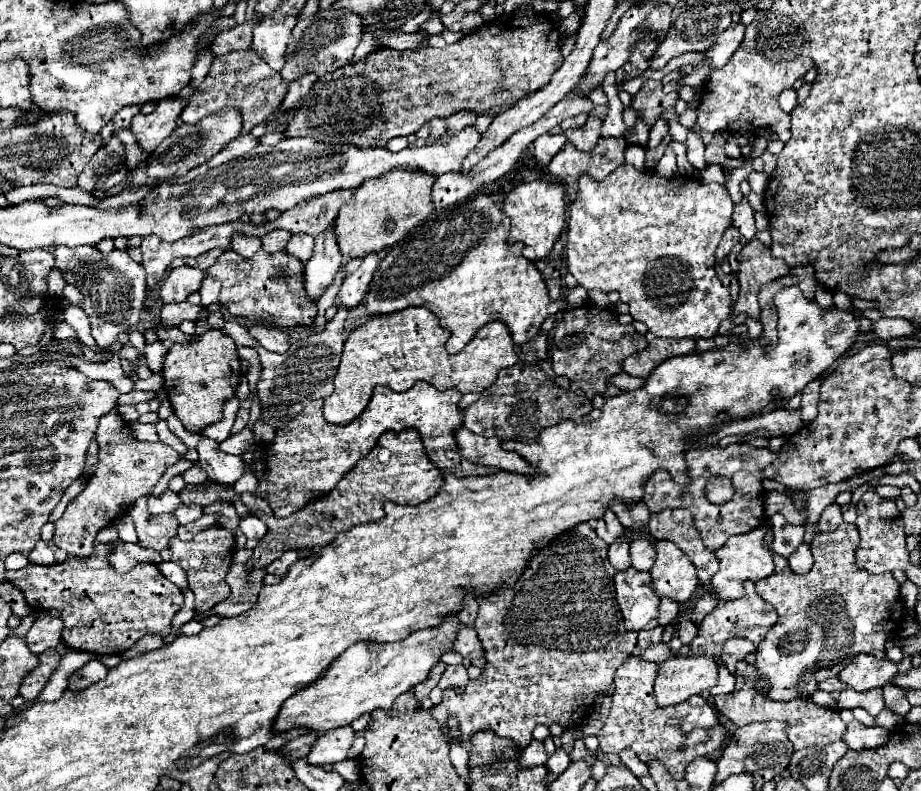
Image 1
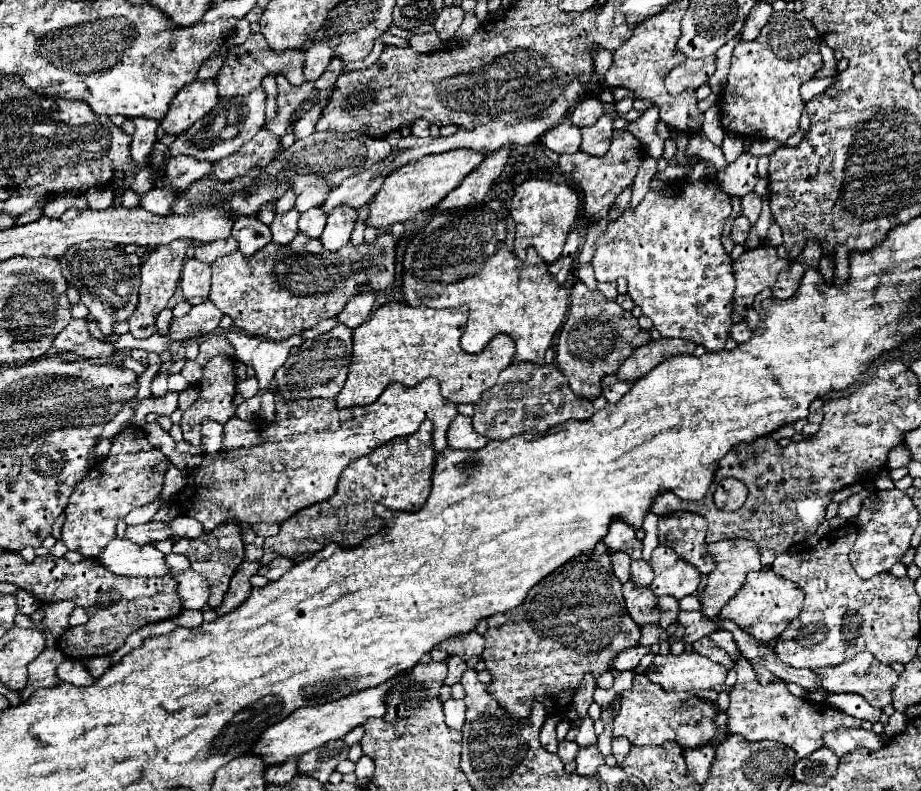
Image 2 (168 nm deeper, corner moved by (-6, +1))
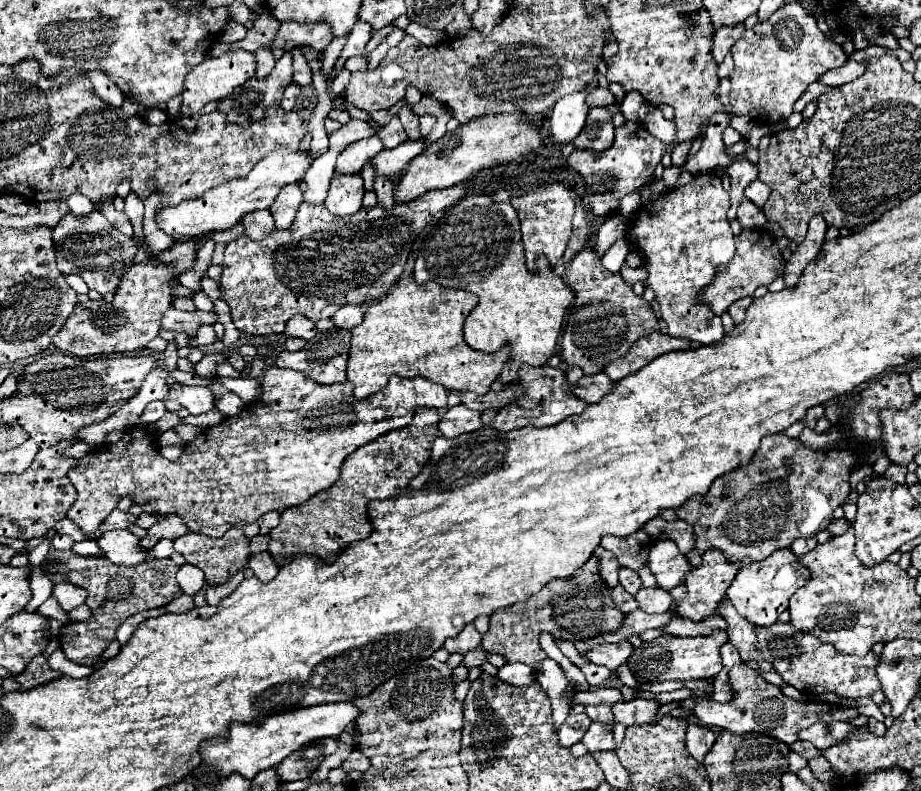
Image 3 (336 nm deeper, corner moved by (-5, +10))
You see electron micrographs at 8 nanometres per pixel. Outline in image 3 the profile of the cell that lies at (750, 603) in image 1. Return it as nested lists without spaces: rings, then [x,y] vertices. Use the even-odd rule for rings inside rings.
[[[778,549],[768,559],[742,567],[728,589],[730,603],[754,625],[772,625],[788,609],[788,599],[808,583],[810,569],[804,567],[792,549]]]

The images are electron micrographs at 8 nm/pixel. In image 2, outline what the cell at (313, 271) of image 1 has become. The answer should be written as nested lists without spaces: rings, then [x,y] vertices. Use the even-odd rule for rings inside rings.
[[[341,206],[341,210],[333,210],[333,214],[327,216],[325,230],[319,238],[323,248],[327,252],[337,252],[339,248],[343,248],[351,238],[355,220],[357,220],[357,212],[349,206]]]

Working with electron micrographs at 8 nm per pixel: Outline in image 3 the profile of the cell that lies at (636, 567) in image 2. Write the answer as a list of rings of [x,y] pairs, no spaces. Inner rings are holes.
[[[620,569],[620,585],[628,591],[628,593],[638,593],[638,589],[642,587],[642,581],[640,581],[640,575],[638,573],[632,573],[630,569]]]

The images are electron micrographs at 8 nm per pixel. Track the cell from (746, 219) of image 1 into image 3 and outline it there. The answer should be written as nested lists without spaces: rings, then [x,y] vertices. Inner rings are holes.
[[[756,179],[756,181],[752,181],[752,183],[746,187],[744,195],[746,195],[752,203],[756,203],[758,207],[762,207],[762,205],[766,203],[768,195],[770,195],[770,187],[768,187],[766,183],[762,183],[762,181]]]

